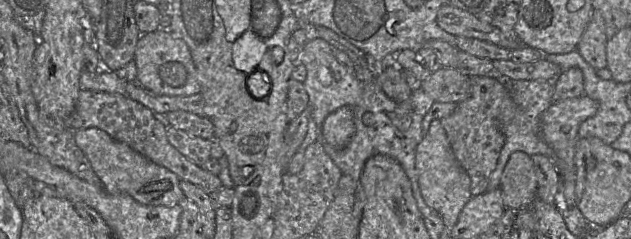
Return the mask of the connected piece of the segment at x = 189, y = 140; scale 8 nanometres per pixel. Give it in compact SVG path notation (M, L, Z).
M173 127L167 130L167 139L188 160L199 167L211 159L210 141L197 136L191 136L185 131Z

